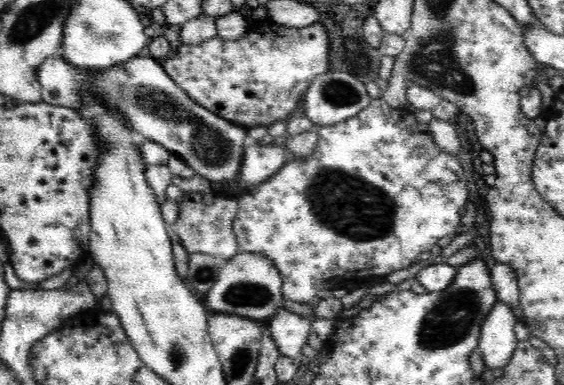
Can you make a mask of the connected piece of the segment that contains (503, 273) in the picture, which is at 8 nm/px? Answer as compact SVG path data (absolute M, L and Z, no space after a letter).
M496 263L490 269L490 273L492 284L495 286L498 295L498 301L509 304L515 311L515 315L519 317L519 320L522 320L524 313L520 307L518 279L513 268L507 264Z

